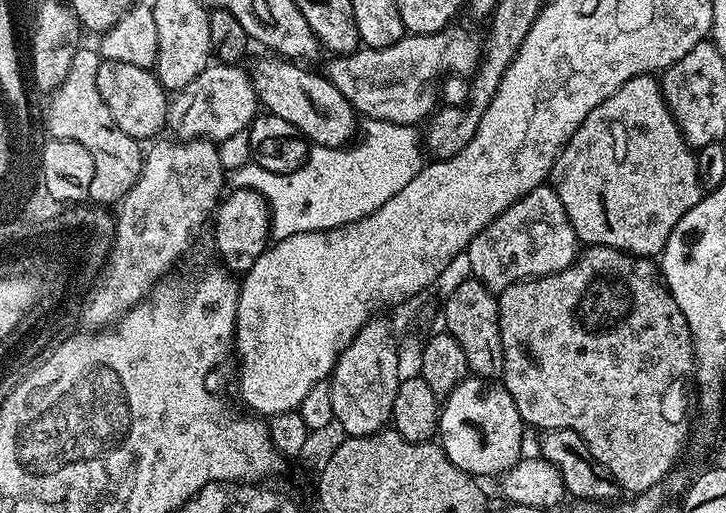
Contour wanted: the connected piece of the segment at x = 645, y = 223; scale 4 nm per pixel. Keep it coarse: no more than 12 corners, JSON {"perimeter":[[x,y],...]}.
{"perimeter":[[630,78],[550,184],[585,245],[659,257],[702,195],[661,81]]}

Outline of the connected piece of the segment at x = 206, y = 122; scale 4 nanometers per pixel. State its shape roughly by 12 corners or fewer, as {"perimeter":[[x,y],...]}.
{"perimeter":[[209,64],[175,93],[167,127],[220,142],[258,115],[251,75]]}

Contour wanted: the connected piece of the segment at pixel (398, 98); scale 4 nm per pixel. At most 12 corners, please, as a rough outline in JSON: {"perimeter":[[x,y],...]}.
{"perimeter":[[449,27],[335,55],[361,117],[419,125],[436,82],[468,78],[481,41]]}

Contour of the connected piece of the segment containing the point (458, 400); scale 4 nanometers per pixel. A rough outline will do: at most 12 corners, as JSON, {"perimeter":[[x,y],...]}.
{"perimeter":[[503,383],[443,401],[438,443],[473,478],[521,459],[526,425]]}

